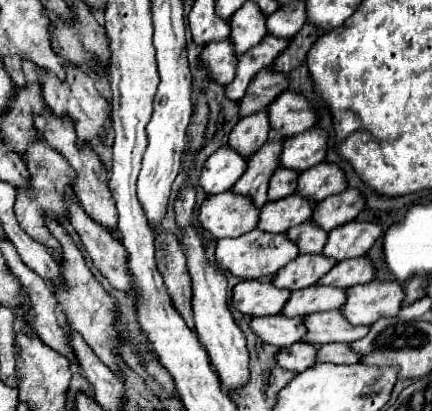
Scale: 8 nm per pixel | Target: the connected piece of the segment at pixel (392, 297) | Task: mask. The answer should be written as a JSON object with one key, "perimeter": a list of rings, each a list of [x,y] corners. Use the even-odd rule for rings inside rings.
{"perimeter":[[[370,282],[346,288],[342,316],[354,326],[370,326],[382,316],[396,316],[404,290],[398,282]]]}

